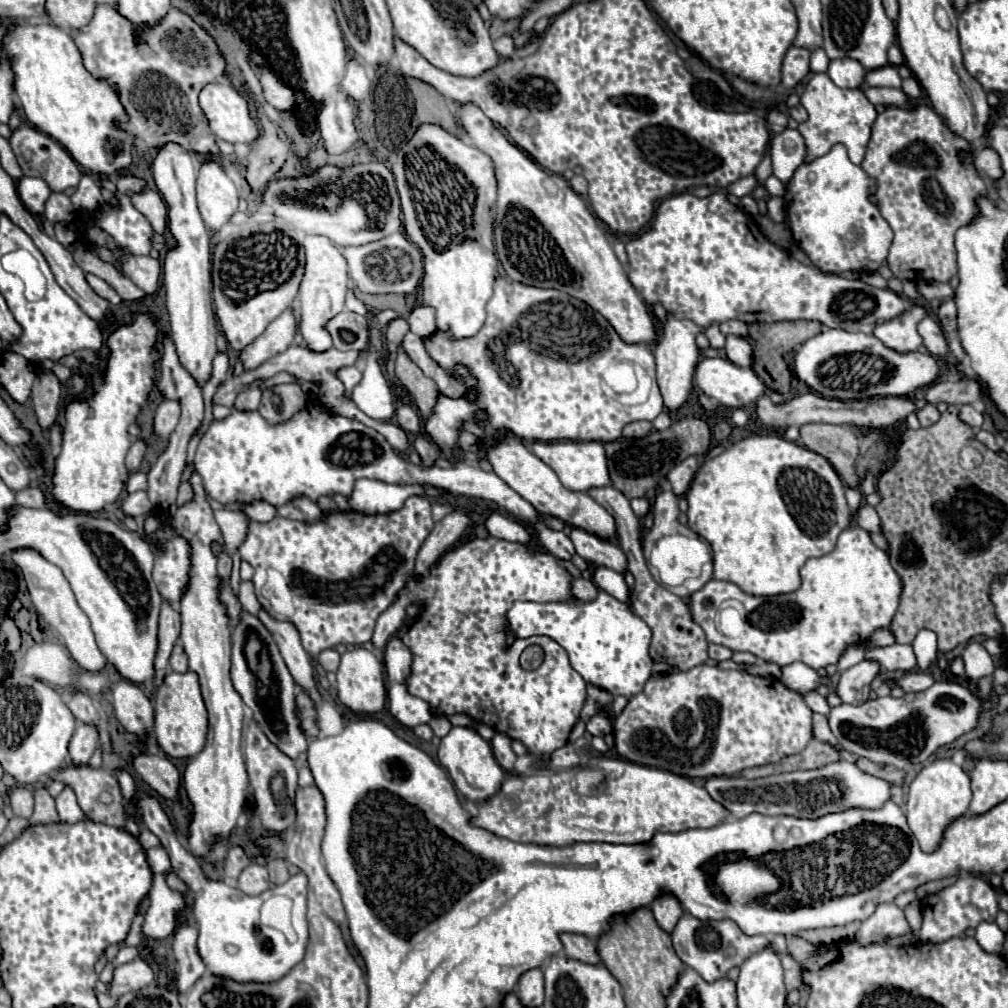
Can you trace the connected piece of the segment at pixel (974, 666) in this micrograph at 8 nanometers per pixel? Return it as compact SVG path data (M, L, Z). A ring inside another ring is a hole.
M969 642L969 646L965 648L965 652L963 652L961 658L965 662L965 674L971 680L979 680L983 676L989 676L995 670L989 652L979 642Z

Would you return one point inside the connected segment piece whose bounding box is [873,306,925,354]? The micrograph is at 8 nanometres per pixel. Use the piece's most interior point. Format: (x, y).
(901, 335)

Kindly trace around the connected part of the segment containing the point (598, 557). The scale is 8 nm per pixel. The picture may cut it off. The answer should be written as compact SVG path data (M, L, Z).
M573 528L571 536L573 540L573 546L575 546L575 552L593 562L595 566L605 566L605 568L611 568L619 574L625 574L627 572L627 562L625 562L625 552L609 542L609 540L603 540L603 538L597 538L595 534L589 534L581 528Z

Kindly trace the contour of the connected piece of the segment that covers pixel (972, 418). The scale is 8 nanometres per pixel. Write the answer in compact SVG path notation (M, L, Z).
M961 406L961 420L967 422L973 430L979 430L983 426L983 414L977 412L973 406Z

